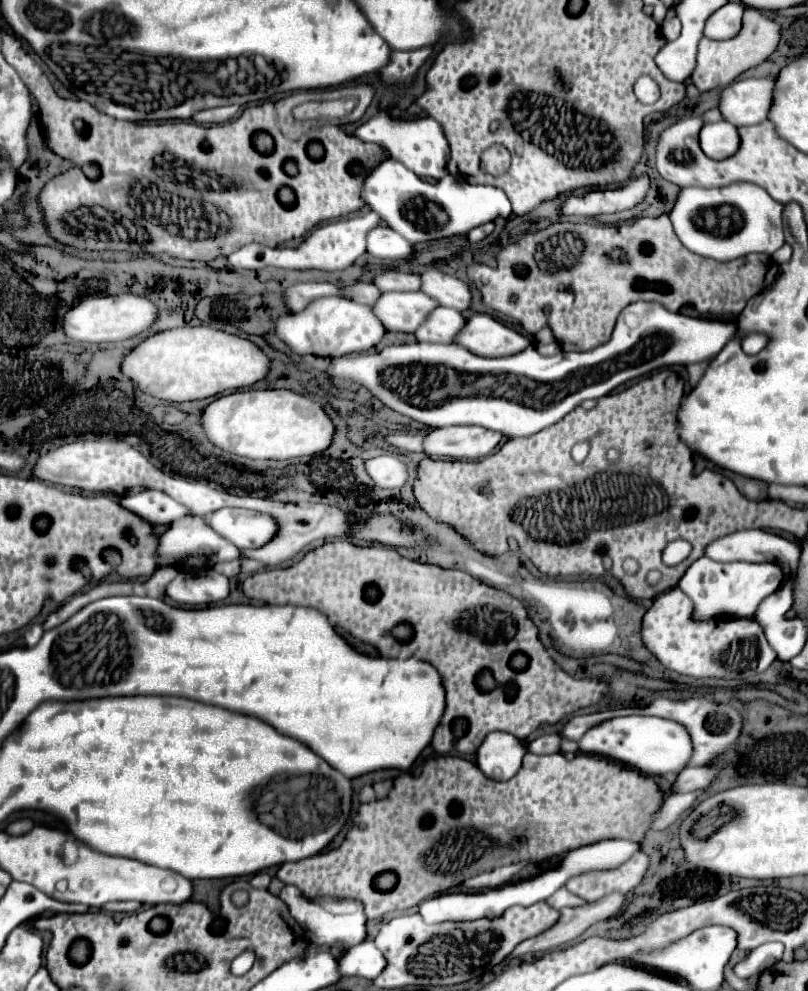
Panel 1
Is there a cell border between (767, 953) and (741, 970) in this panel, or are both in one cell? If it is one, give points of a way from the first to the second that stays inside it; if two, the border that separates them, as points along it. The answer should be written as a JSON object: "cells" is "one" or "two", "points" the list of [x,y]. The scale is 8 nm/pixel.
{"cells":"one","points":[[754,964]]}

